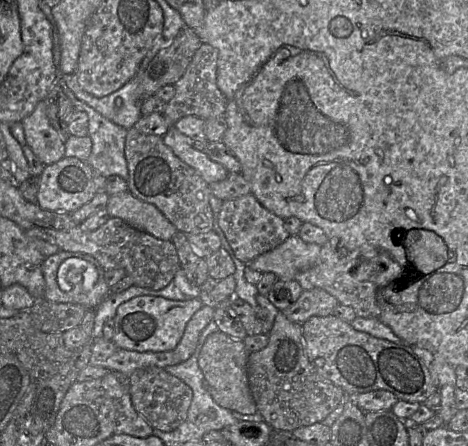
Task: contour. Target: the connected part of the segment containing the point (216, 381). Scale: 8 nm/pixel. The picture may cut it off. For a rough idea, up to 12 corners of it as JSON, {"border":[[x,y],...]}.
{"border":[[218,330],[198,358],[221,407],[258,413],[248,382],[250,352]]}

